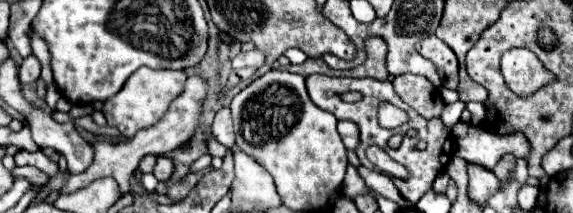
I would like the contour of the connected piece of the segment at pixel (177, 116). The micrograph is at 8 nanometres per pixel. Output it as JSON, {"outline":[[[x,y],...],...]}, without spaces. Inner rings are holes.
{"outline":[[[188,77],[186,85],[184,85],[184,91],[172,101],[172,107],[168,107],[164,119],[160,119],[160,123],[144,129],[144,131],[138,131],[132,139],[126,139],[122,143],[108,143],[108,141],[96,141],[92,147],[94,147],[94,161],[92,165],[82,173],[82,175],[72,175],[68,181],[66,181],[66,189],[68,191],[74,191],[78,187],[84,187],[88,183],[92,183],[94,179],[100,179],[100,177],[114,177],[120,185],[120,193],[126,195],[130,193],[130,175],[134,173],[134,169],[138,167],[140,159],[148,153],[152,155],[164,155],[164,153],[170,153],[174,151],[178,145],[186,143],[192,139],[192,135],[196,133],[198,125],[200,125],[200,111],[202,111],[202,101],[206,97],[206,81],[202,77]]]}

